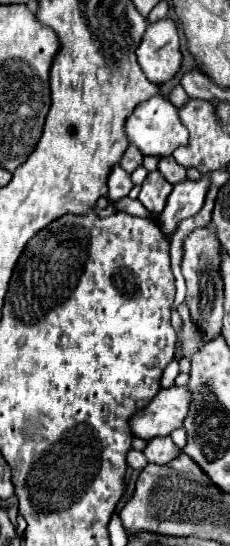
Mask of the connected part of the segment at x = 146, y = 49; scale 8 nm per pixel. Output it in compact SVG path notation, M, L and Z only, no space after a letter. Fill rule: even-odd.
M171 18L147 26L137 48L137 60L143 74L153 84L163 84L177 74L181 66L181 44L177 26Z

